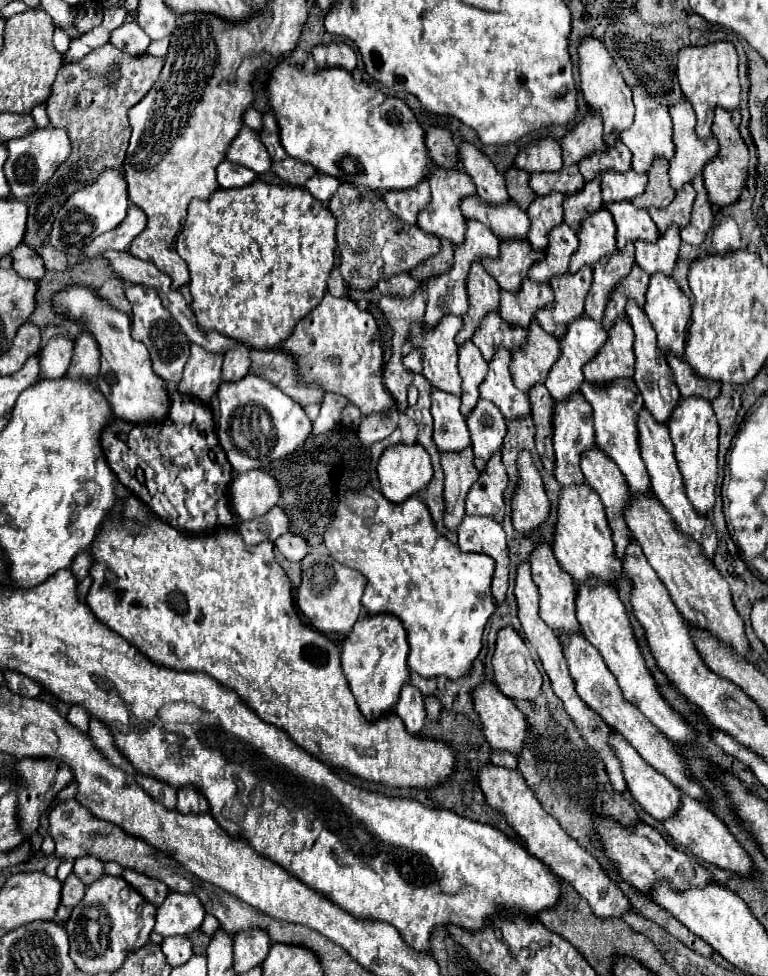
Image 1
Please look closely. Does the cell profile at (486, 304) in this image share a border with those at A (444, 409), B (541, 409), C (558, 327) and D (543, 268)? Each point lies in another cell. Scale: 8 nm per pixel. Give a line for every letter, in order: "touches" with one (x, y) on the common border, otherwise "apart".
A: apart
B: apart
C: apart
D: apart

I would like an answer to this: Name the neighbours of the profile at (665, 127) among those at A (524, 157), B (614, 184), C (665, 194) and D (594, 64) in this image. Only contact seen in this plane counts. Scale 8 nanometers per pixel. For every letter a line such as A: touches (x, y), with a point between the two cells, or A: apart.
A: apart
B: touches (639, 172)
C: touches (655, 159)
D: touches (634, 114)

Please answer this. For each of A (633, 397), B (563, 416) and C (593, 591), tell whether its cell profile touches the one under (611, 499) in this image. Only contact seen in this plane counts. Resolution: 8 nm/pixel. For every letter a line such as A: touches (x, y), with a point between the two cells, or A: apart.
A: touches (613, 463)
B: touches (580, 460)
C: apart

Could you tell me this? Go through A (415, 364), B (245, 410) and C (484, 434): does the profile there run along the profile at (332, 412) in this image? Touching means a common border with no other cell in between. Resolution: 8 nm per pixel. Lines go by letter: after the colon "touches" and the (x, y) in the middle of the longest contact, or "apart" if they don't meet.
A: apart
B: touches (310, 430)
C: apart

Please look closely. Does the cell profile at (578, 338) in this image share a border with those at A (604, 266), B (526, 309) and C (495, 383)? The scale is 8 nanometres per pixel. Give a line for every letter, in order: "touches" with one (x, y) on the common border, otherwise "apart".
A: touches (592, 318)
B: apart
C: apart

